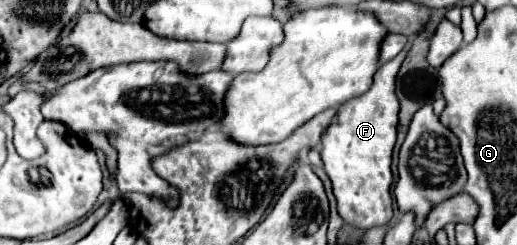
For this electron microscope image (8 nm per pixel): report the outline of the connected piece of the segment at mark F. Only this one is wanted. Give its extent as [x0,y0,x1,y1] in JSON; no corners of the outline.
[321,38,413,228]

